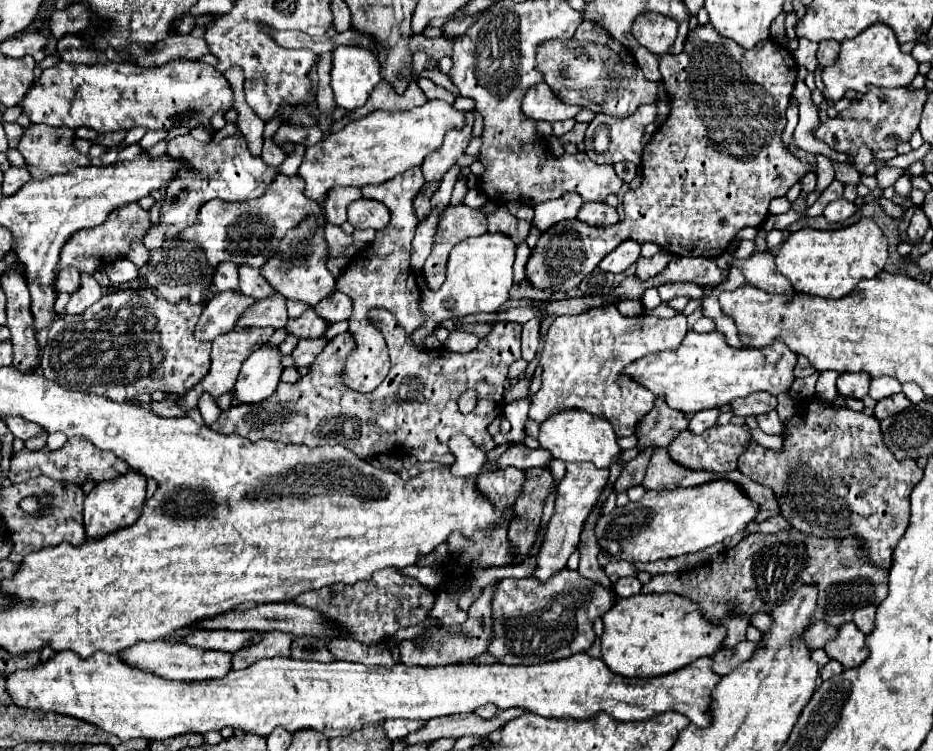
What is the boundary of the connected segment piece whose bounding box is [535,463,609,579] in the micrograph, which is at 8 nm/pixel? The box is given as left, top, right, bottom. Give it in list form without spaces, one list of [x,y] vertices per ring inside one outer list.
[[[567,463],[565,477],[559,483],[557,497],[555,497],[555,513],[549,521],[545,541],[541,545],[541,551],[537,555],[537,579],[549,579],[553,573],[561,571],[567,565],[569,555],[579,545],[579,535],[583,529],[583,519],[587,519],[591,507],[595,505],[599,491],[605,487],[609,479],[609,469],[597,469],[593,463]]]

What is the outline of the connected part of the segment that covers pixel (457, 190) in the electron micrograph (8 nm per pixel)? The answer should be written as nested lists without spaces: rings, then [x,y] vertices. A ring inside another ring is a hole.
[[[460,176],[455,183],[455,187],[453,189],[453,193],[451,196],[450,204],[451,205],[459,205],[463,203],[464,197],[468,191],[466,185],[466,179]]]

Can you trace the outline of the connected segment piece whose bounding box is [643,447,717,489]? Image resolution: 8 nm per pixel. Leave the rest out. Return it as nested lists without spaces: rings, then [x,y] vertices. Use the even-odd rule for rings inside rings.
[[[653,449],[651,461],[647,465],[647,475],[643,479],[645,489],[675,489],[675,487],[693,487],[699,483],[707,483],[707,479],[717,479],[717,475],[699,475],[699,471],[683,471],[683,467],[675,467],[667,449]]]

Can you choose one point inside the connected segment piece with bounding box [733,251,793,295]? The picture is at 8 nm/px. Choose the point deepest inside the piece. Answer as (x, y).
(759, 270)

